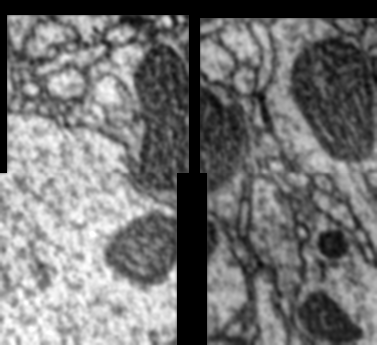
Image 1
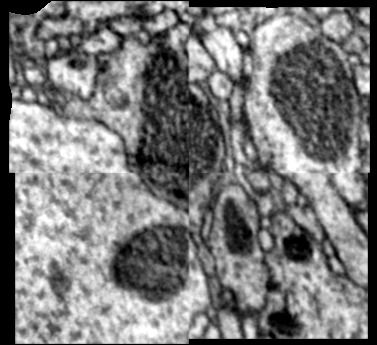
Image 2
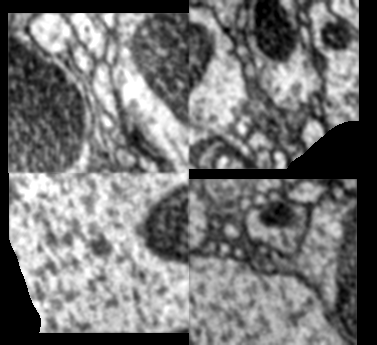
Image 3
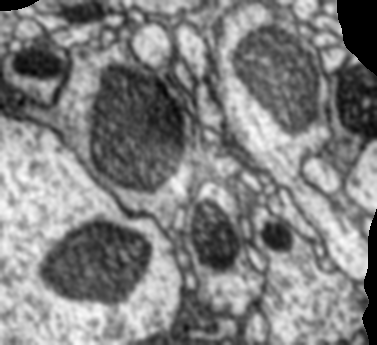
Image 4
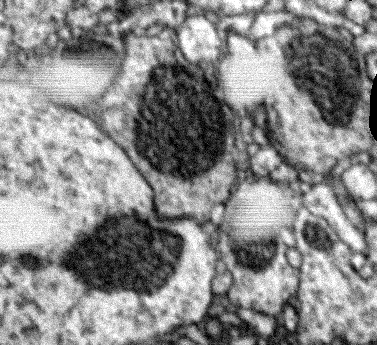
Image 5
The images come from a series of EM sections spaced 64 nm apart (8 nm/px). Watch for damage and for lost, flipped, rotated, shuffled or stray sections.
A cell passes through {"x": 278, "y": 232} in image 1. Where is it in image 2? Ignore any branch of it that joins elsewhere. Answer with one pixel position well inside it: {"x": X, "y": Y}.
{"x": 234, "y": 242}

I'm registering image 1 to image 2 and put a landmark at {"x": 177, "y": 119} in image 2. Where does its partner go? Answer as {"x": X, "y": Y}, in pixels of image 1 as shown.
{"x": 178, "y": 125}

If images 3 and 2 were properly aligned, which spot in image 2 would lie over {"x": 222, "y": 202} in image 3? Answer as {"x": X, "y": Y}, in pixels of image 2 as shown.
{"x": 28, "y": 47}

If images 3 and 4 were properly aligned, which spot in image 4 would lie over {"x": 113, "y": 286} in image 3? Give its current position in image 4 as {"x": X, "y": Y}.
{"x": 25, "y": 323}

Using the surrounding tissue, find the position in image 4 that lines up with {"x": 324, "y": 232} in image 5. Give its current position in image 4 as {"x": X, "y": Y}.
{"x": 287, "y": 231}

